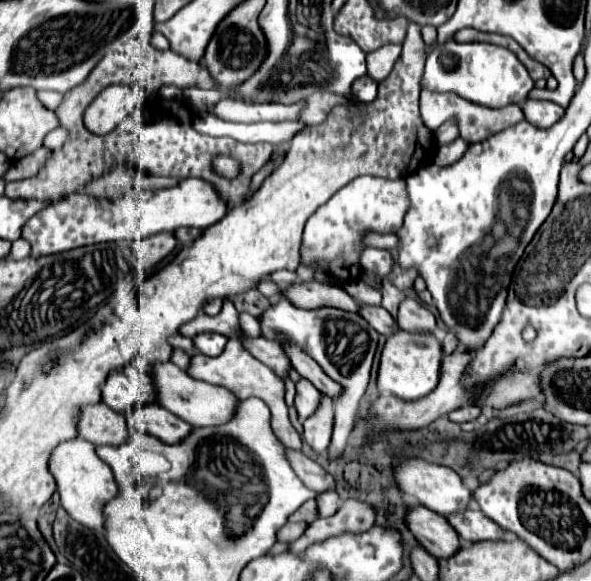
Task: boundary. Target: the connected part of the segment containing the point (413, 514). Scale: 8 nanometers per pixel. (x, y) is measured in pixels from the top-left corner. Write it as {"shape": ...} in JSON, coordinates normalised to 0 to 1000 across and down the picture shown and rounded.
{"shape":[[[712,869],[692,876],[689,904],[716,945],[739,962],[760,962],[780,945],[773,914],[760,904],[760,897]]]}

